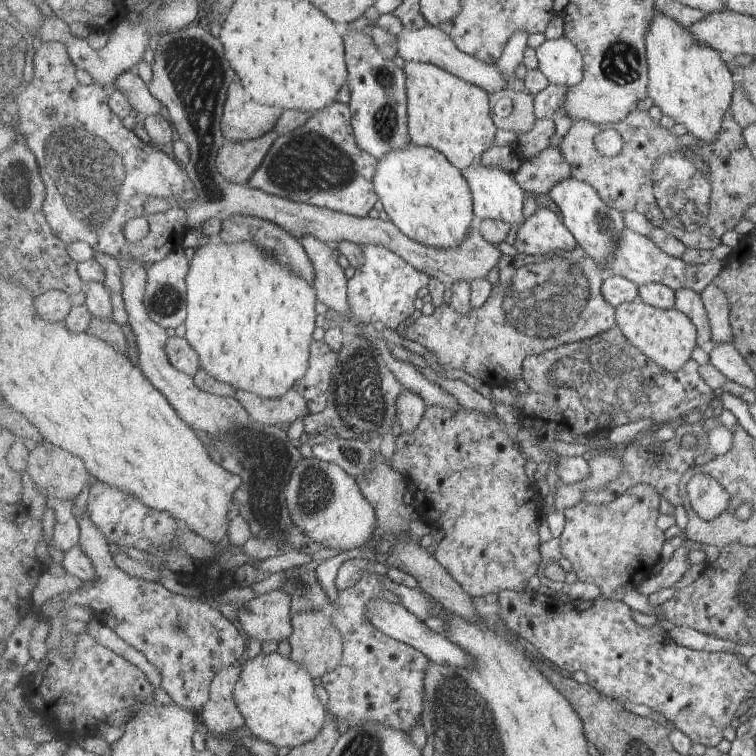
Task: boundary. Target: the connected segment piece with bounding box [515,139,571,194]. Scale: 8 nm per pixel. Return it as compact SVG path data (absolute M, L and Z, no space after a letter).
M554 139L543 152L524 160L515 174L517 182L527 192L548 193L571 174L571 166L563 155L558 140Z

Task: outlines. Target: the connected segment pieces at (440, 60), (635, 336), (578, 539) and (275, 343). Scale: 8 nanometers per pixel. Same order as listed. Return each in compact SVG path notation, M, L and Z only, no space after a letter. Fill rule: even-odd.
M427 25L418 31L405 30L402 35L397 36L397 45L399 55L405 61L419 61L424 63L433 63L440 65L441 68L448 69L458 77L466 80L468 83L485 89L489 94L502 90L525 91L526 84L524 79L520 80L515 75L506 75L497 64L487 64L480 61L477 57L467 54L456 45L454 38L451 38L443 29Z
M641 298L622 304L616 308L617 324L625 336L651 360L660 364L669 372L680 371L692 358L692 352L698 345L698 330L688 314L677 307L672 309L659 308Z
M639 482L615 500L600 503L581 501L565 510L565 528L559 539L564 557L570 561L576 576L582 581L596 583L601 589L601 597L604 598L619 599L640 587L653 574L653 564L657 562L655 558L659 558L661 546L667 540L658 523L662 514L662 499L661 493L653 485ZM649 512L655 512L655 524L651 524Z
M218 236L210 237L203 245L195 250L188 275L186 276L186 285L188 318L185 322L185 338L199 353L201 369L205 370L209 376L213 376L219 382L229 384L236 391L244 390L267 398L277 398L286 395L294 388L295 383L305 376L310 365L310 355L312 344L314 343L313 334L317 330L317 326L315 326L315 320L317 320L315 306L317 306L318 296L316 288L301 275L294 273L291 267L278 261L278 256L275 253L268 251L265 247L257 246L257 244L253 244L250 241L231 243L224 242Z

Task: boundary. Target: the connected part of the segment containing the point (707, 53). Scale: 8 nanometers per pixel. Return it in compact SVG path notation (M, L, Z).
M659 9L648 28L646 49L650 66L648 94L653 104L702 141L717 140L737 85L735 74L727 66L728 58L716 48L702 45L688 28Z

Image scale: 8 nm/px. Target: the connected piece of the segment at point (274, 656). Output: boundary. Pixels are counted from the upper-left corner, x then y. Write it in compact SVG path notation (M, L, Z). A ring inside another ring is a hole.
M277 651L269 654L260 652L250 661L242 662L234 699L255 736L278 748L289 746L294 749L307 744L321 732L328 719L329 710L319 700L308 666Z

